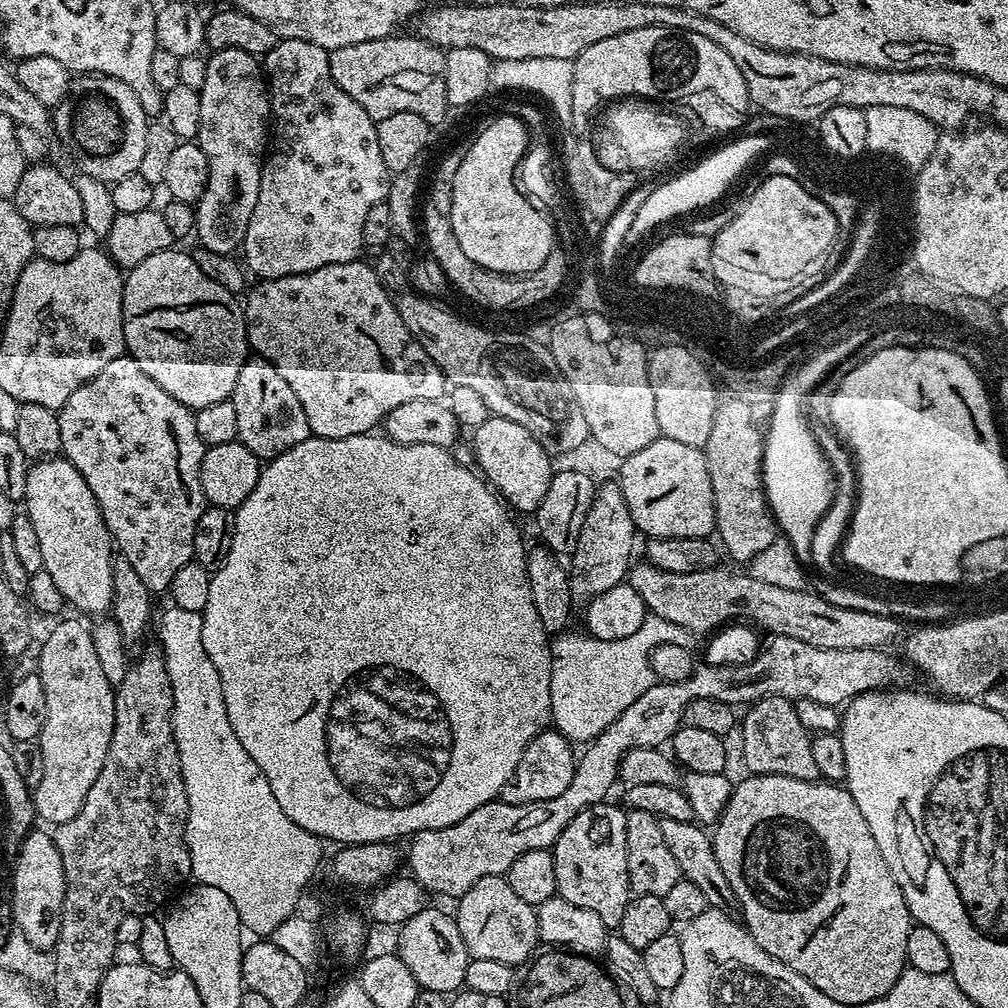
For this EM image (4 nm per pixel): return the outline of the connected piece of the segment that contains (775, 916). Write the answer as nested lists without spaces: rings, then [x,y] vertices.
[[[745,775],[741,784],[737,783],[730,794],[730,802],[726,802],[726,810],[721,814],[711,829],[710,835],[714,846],[714,858],[718,858],[718,866],[722,866],[722,874],[726,874],[726,882],[730,882],[730,890],[734,890],[739,915],[748,933],[766,950],[766,954],[782,962],[790,970],[802,974],[826,998],[834,998],[834,1002],[842,1002],[845,1006],[858,1006],[862,1002],[874,1002],[882,998],[900,980],[900,975],[908,963],[906,958],[906,938],[910,938],[913,918],[906,906],[906,898],[890,870],[886,866],[886,858],[882,858],[882,850],[878,850],[878,842],[874,842],[874,834],[870,834],[870,826],[866,826],[866,818],[862,818],[862,810],[854,802],[847,787],[836,782],[817,782],[799,780],[785,776]]]

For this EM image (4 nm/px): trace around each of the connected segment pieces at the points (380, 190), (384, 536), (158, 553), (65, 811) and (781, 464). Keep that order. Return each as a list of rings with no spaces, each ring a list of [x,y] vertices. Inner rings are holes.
[[[283,38],[277,39],[276,44],[268,52],[264,53],[262,57],[262,71],[266,77],[270,99],[272,101],[272,116],[274,117],[274,135],[270,140],[270,151],[267,153],[264,169],[262,170],[262,178],[260,179],[260,189],[258,190],[258,202],[254,205],[254,214],[250,218],[250,226],[244,235],[244,245],[242,248],[243,263],[246,265],[247,271],[253,276],[259,278],[261,281],[273,280],[274,278],[286,278],[290,274],[306,274],[318,270],[322,266],[330,266],[331,264],[341,264],[342,262],[350,262],[357,259],[361,255],[364,248],[364,239],[362,238],[362,226],[366,222],[366,214],[370,214],[370,210],[374,210],[374,206],[385,203],[388,198],[388,185],[390,183],[390,173],[386,162],[382,162],[382,150],[378,150],[378,134],[376,133],[377,121],[370,118],[370,114],[366,114],[366,110],[362,110],[362,106],[358,106],[358,102],[354,102],[354,98],[350,98],[350,94],[346,94],[346,90],[342,90],[342,86],[338,86],[338,82],[334,82],[334,78],[330,74],[330,62],[328,61],[329,49],[322,46],[314,46],[314,42],[302,42],[301,40],[285,40]]]
[[[384,434],[351,436],[345,440],[309,435],[307,440],[298,442],[298,446],[286,450],[286,454],[278,454],[261,467],[258,486],[254,486],[254,490],[250,490],[250,498],[246,498],[246,502],[242,502],[242,506],[235,509],[234,542],[230,542],[230,554],[226,554],[226,562],[222,562],[222,566],[212,572],[210,599],[206,601],[202,613],[202,646],[206,646],[206,654],[210,654],[210,662],[214,662],[214,670],[218,670],[218,678],[222,682],[222,698],[226,702],[226,718],[230,726],[234,726],[234,734],[238,734],[238,742],[242,742],[246,754],[250,754],[250,758],[258,762],[258,770],[266,774],[266,782],[270,782],[270,790],[274,790],[274,798],[278,806],[282,806],[282,814],[286,814],[290,822],[320,837],[321,840],[325,842],[333,840],[336,846],[396,842],[399,836],[411,838],[422,830],[438,830],[442,826],[454,826],[454,822],[462,822],[466,814],[478,810],[478,806],[486,806],[491,800],[497,799],[497,790],[512,783],[526,746],[537,734],[536,720],[540,726],[544,726],[552,718],[550,706],[552,645],[550,633],[542,626],[538,610],[534,610],[534,598],[530,598],[530,578],[526,574],[526,544],[520,541],[520,532],[512,521],[513,513],[493,491],[488,481],[471,467],[468,469],[466,465],[459,464],[452,455],[453,453],[447,448],[406,446],[389,440]]]
[[[125,354],[114,358],[114,362],[108,363],[103,370],[98,370],[96,377],[88,381],[87,384],[78,386],[78,390],[74,390],[74,394],[70,394],[70,398],[66,398],[66,402],[58,410],[58,415],[62,430],[60,452],[63,459],[69,460],[78,470],[78,474],[82,474],[82,478],[86,478],[86,486],[90,486],[90,490],[100,507],[104,525],[107,526],[108,533],[112,535],[115,551],[123,560],[130,562],[130,566],[134,566],[138,578],[142,578],[142,582],[148,587],[149,592],[153,594],[167,593],[170,582],[174,582],[174,574],[178,574],[178,570],[182,570],[182,566],[193,563],[194,526],[198,526],[198,518],[202,518],[206,507],[206,501],[202,494],[202,482],[200,481],[202,458],[206,445],[202,442],[202,438],[198,438],[198,426],[193,409],[187,408],[185,404],[174,398],[170,398],[170,394],[166,394],[166,390],[162,390],[162,386],[158,386],[158,382],[154,382],[154,378],[150,378],[150,374],[146,374],[146,370],[142,370],[142,366],[138,366],[138,362],[134,362],[132,356]]]
[[[64,620],[52,628],[52,633],[44,640],[40,648],[40,668],[42,686],[46,690],[46,726],[42,726],[39,743],[43,757],[42,782],[34,789],[36,815],[48,826],[70,822],[78,810],[82,810],[94,778],[106,762],[106,750],[114,734],[114,714],[116,713],[116,688],[106,682],[106,674],[98,662],[98,653],[94,650],[94,638],[91,627],[80,620]]]
[[[790,378],[784,380],[775,393],[776,401],[772,404],[772,417],[766,424],[764,436],[764,493],[768,495],[768,504],[772,507],[772,516],[776,520],[777,529],[783,539],[790,542],[794,554],[801,562],[811,561],[811,538],[814,537],[815,527],[826,514],[831,504],[833,494],[833,475],[824,452],[819,448],[811,430],[806,430],[808,418],[806,415],[806,397],[810,389],[807,386],[794,384]]]

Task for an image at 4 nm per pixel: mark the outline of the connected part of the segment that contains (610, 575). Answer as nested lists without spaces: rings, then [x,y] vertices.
[[[601,483],[594,494],[594,502],[590,502],[590,514],[586,514],[586,522],[582,522],[578,546],[574,546],[570,557],[568,581],[573,601],[577,605],[587,605],[598,594],[606,594],[610,586],[625,583],[633,563],[632,547],[635,546],[636,539],[638,533],[634,518],[630,518],[630,506],[626,506],[626,498],[619,483]]]

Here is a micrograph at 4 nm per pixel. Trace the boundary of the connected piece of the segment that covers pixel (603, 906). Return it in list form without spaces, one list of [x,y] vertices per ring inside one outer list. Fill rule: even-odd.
[[[613,802],[592,804],[582,810],[562,830],[550,851],[554,858],[554,878],[559,896],[574,906],[594,910],[602,918],[605,928],[619,929],[622,914],[630,899],[628,871],[626,870],[626,818],[628,812]]]

